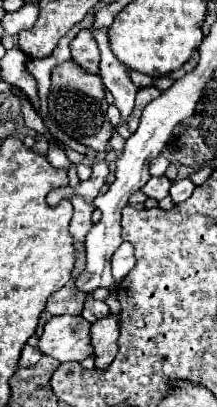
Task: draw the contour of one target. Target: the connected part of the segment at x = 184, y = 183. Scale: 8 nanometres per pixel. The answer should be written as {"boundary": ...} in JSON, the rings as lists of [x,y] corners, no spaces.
{"boundary":[[[186,178],[186,180],[176,180],[176,182],[172,184],[172,188],[170,188],[170,198],[172,198],[174,204],[180,204],[180,202],[184,202],[186,198],[190,198],[192,190],[194,190],[192,180],[188,180],[188,178]]]}

